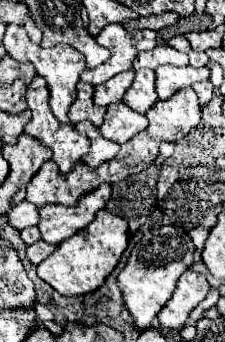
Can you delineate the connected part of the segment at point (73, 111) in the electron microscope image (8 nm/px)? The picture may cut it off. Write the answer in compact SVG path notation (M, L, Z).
M83 81L77 83L77 99L69 109L69 121L71 123L79 123L79 121L89 119L93 125L101 127L101 119L105 117L107 107L97 107L93 103L93 91L95 89L89 83L83 83Z

